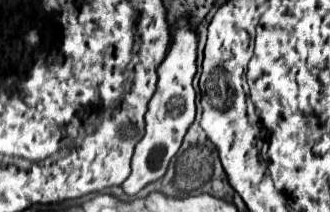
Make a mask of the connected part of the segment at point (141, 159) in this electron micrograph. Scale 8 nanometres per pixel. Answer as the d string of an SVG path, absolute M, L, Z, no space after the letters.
M183 20L175 30L175 36L171 40L171 48L169 48L165 60L157 68L159 82L157 82L157 92L151 98L149 110L145 116L147 130L145 130L145 136L135 146L131 174L121 184L129 196L137 194L143 186L159 180L167 172L167 166L169 166L171 158L177 154L187 128L195 120L195 90L193 90L193 76L195 76L195 68L197 68L195 66L195 50L197 50L197 36L195 36L195 32L187 30L187 20Z

